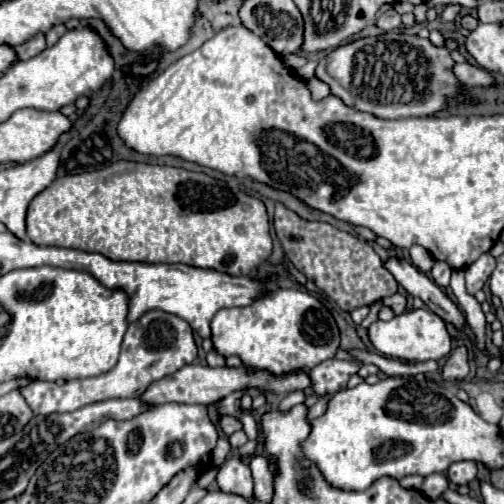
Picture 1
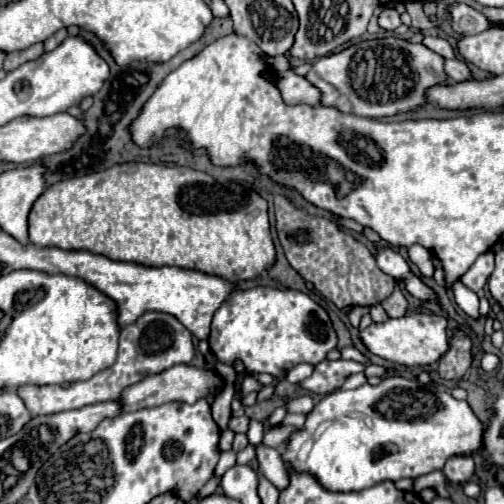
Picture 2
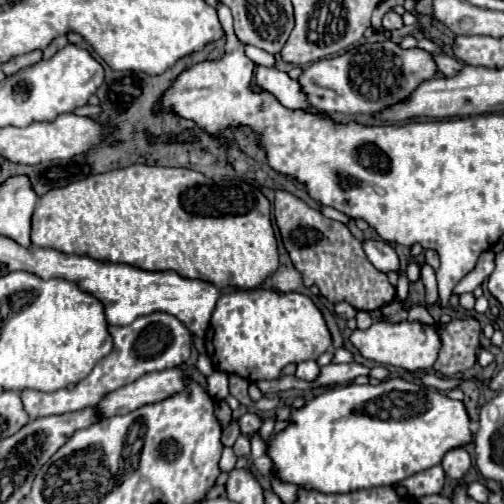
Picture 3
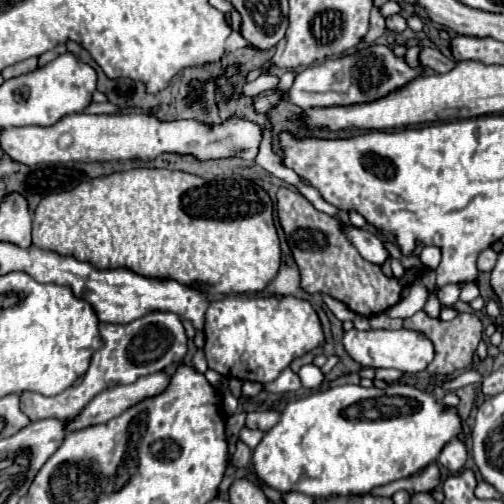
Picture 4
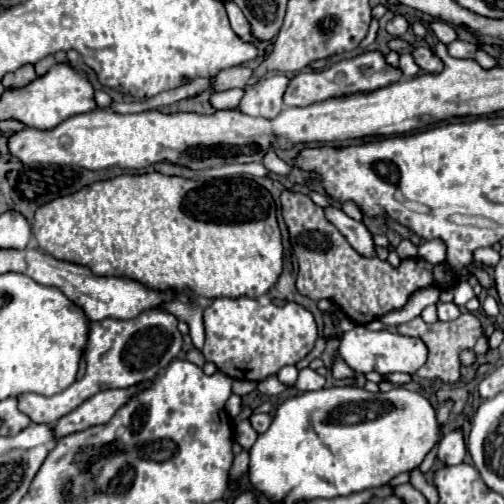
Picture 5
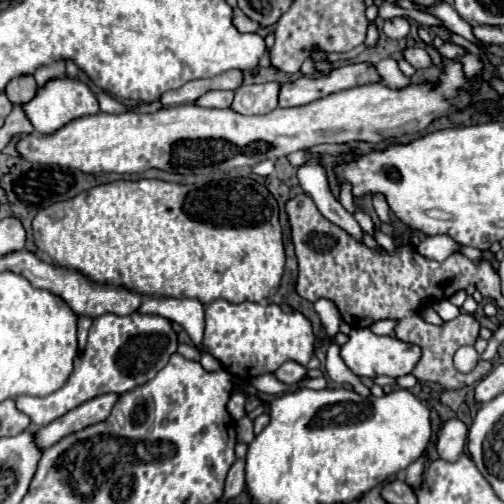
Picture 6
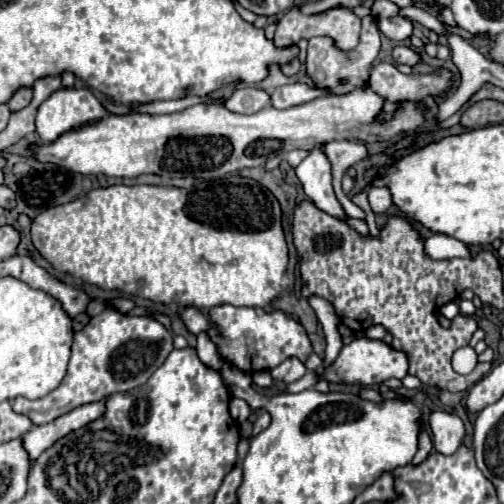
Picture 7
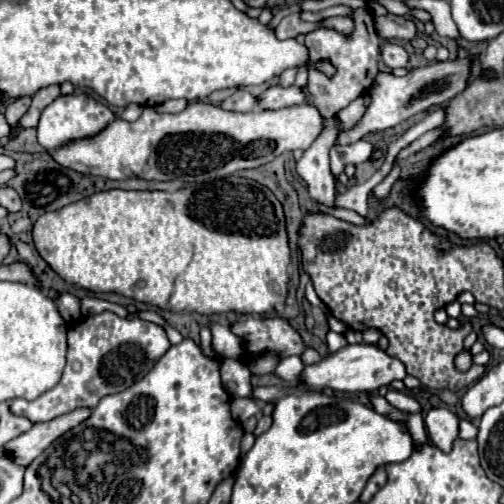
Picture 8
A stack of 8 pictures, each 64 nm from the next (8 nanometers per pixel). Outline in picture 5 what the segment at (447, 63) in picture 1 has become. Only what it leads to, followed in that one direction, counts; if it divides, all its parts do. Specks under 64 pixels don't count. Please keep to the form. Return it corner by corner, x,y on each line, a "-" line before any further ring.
364,52
356,58
336,62
328,70
322,72
300,72
296,74
284,92
284,106
308,106
320,100
328,100
332,96
346,96
352,92
372,92
376,88
388,86
402,78
400,68
388,68
384,64
384,56
380,52

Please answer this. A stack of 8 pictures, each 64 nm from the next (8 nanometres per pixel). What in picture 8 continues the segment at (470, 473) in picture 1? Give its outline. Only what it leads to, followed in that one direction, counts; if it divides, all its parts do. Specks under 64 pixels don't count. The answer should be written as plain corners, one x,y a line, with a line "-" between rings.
432,408
424,416
424,426
428,440
444,452
448,452
452,442
458,438
458,416
446,408

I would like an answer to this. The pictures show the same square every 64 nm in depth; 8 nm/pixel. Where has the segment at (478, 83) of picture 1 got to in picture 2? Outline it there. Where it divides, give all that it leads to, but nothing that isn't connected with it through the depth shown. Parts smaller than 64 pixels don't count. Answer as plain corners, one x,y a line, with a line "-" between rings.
452,58
452,60
444,60
444,72
446,72
448,80
452,80
452,82
460,82
460,80
466,80
466,78
468,78
470,68
466,66
464,60
460,60
460,58

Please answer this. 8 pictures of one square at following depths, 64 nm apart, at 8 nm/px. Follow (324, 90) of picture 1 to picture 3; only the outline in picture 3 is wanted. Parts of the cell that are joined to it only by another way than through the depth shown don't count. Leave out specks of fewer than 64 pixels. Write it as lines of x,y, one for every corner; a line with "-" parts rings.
260,66
256,70
254,76
254,84
262,90
268,90
270,94
274,94
282,106
286,108
308,108
306,96
300,92
300,84
298,80
288,78
286,72
280,72
276,68
266,68

